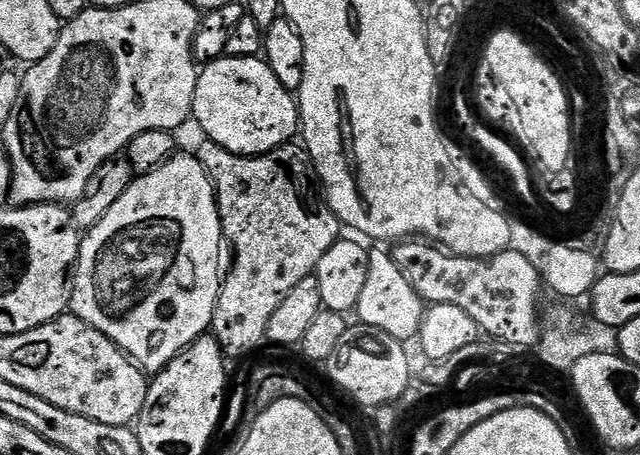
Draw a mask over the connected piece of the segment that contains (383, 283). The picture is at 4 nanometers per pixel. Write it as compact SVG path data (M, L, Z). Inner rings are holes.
M385 248L369 250L369 272L367 274L367 285L363 288L363 296L359 298L359 304L355 311L356 317L364 325L371 328L379 328L387 332L387 336L395 336L403 344L408 343L408 338L416 339L421 333L421 322L425 318L426 303L407 284L403 272L395 264L392 253Z

